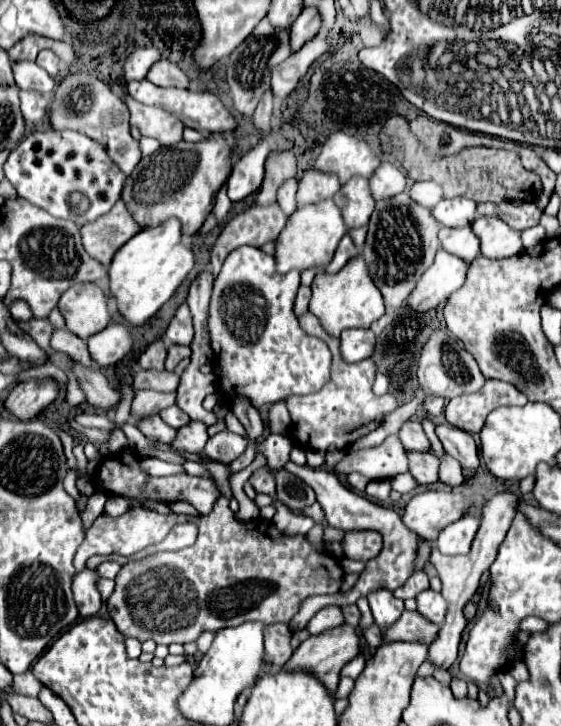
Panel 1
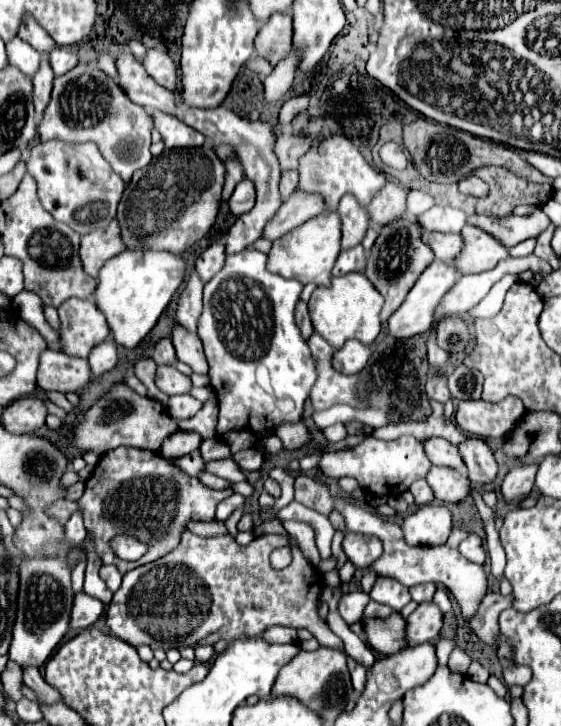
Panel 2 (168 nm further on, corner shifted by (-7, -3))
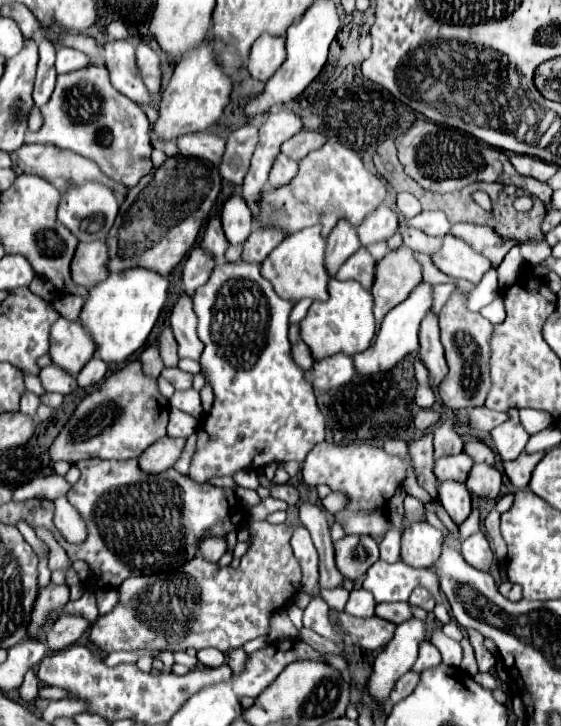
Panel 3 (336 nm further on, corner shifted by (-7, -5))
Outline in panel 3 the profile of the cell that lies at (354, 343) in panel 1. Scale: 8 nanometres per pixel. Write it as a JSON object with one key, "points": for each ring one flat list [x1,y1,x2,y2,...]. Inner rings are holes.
{"points":[[334,354,328,358,316,360,316,364,308,370,308,380,314,388,334,390,350,382,354,374,356,374,356,366,354,366,352,356]]}

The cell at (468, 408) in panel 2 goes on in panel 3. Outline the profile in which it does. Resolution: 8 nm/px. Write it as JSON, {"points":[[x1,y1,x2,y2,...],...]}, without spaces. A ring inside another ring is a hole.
{"points":[[482,406,482,408,470,408,468,410,468,424,470,424,470,428,474,428,478,432,490,432,492,428,500,426,506,420,508,420,508,414,490,410,486,406]]}

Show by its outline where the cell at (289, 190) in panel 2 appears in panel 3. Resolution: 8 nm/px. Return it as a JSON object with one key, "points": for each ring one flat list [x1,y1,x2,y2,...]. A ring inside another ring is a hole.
{"points":[[280,154,270,172,270,186,280,188,284,184,290,184,296,172,298,172,298,164,294,160,288,160,284,154]]}

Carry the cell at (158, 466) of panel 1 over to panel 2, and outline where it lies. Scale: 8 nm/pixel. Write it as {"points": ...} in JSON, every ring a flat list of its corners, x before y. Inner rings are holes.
{"points":[[200,474,198,476,200,478,200,482,204,482,206,486,210,486,210,488,216,488,216,490,224,490,224,488,230,488,232,486,232,482,230,480,224,480,224,478,218,478,218,476,214,476,214,474]]}

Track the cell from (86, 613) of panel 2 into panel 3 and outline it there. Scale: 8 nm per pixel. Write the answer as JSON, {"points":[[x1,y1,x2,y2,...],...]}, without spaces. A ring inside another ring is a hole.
{"points":[[62,614,50,628,48,628,48,648,58,652,72,644,76,644,82,634,88,630,90,622,82,614]]}

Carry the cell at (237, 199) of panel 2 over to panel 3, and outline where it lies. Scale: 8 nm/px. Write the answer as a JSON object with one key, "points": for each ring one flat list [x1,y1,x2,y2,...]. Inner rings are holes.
{"points":[[232,196,222,208,222,226,230,244,246,242,252,232,252,214,242,196]]}

